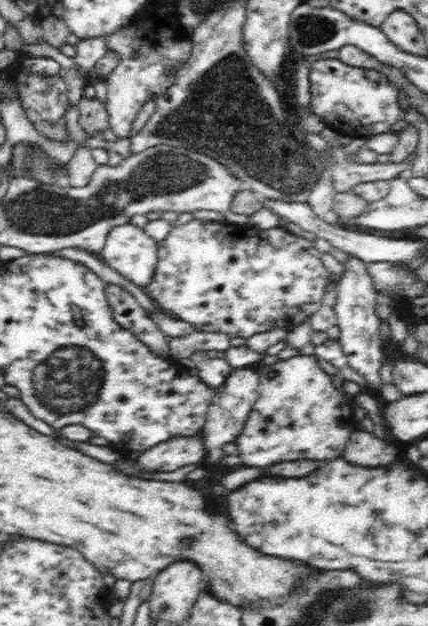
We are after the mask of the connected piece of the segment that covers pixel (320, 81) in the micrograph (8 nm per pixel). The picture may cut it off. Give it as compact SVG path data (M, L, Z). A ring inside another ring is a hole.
M330 58L312 62L308 78L311 111L340 136L363 142L376 134L391 133L393 125L402 120L398 90L384 73L355 68Z

